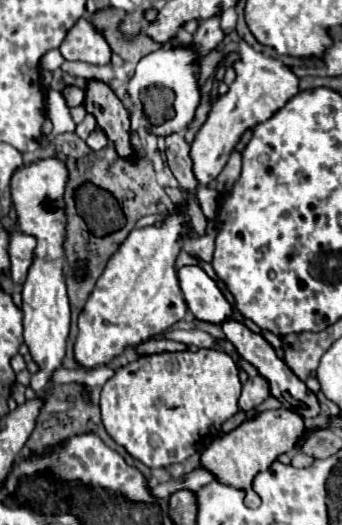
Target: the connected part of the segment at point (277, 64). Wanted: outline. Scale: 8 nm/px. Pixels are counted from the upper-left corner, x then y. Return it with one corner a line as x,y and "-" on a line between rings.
258,53
254,59
244,61
238,59
234,61
234,71
236,71
236,81
230,85
228,93
218,97
212,105
212,111
198,131
190,157
194,161
194,175
202,185
212,185
226,165
228,155
234,151
240,135
246,129
252,129
254,125
266,121
270,115
274,115
280,107
286,105
288,99
292,99
298,93
298,77
294,71
280,59
274,59
270,55

